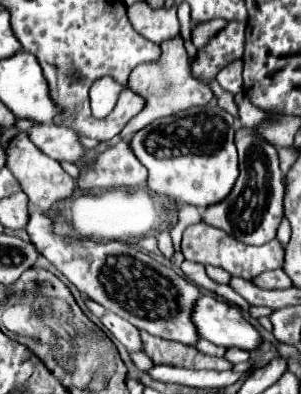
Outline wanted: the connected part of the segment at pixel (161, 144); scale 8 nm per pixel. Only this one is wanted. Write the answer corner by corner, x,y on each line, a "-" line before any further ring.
209,103
205,107
191,107
171,117
155,119
151,125
143,127
131,137
129,147
149,171
147,187
153,193
167,195
179,203
209,207
229,195
239,175
233,133
233,115
229,115
219,105

